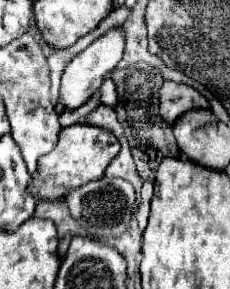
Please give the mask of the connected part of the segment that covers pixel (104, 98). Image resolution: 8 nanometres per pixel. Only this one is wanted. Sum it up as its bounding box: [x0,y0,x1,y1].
[99,78,117,108]

